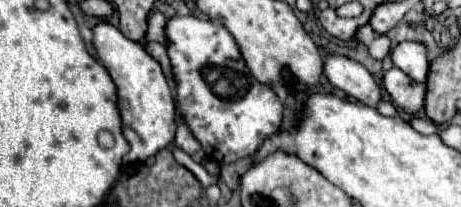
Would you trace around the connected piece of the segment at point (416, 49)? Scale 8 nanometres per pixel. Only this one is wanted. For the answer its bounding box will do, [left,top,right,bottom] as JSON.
[390,43,429,83]

